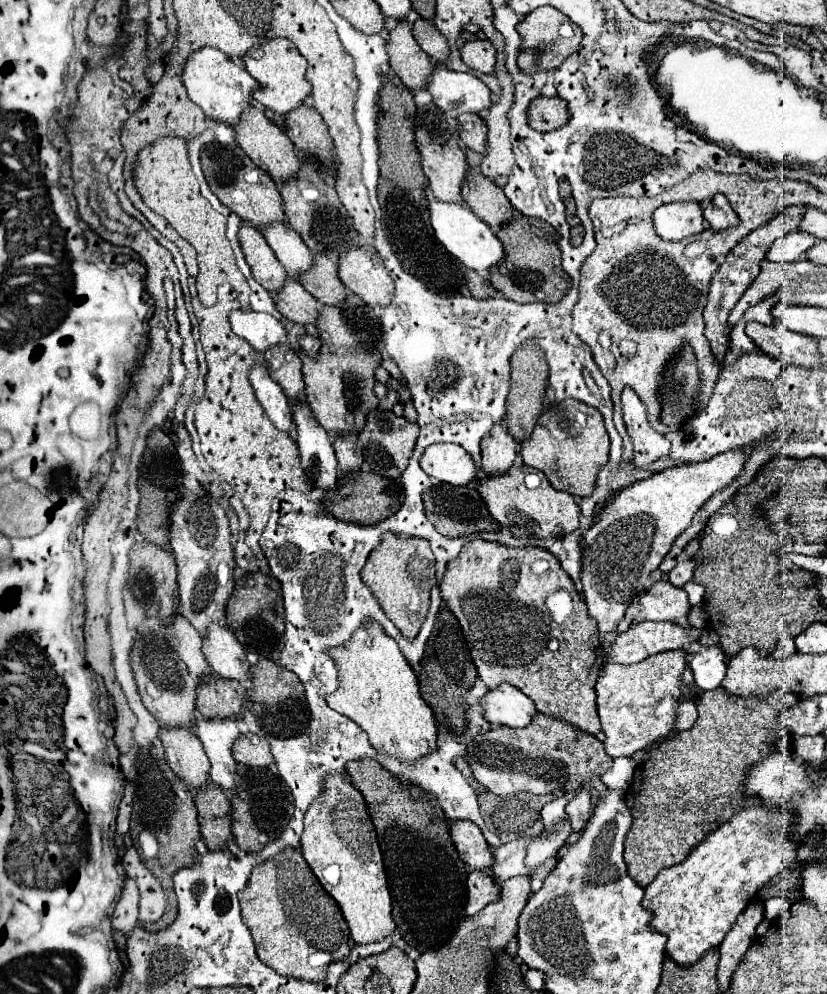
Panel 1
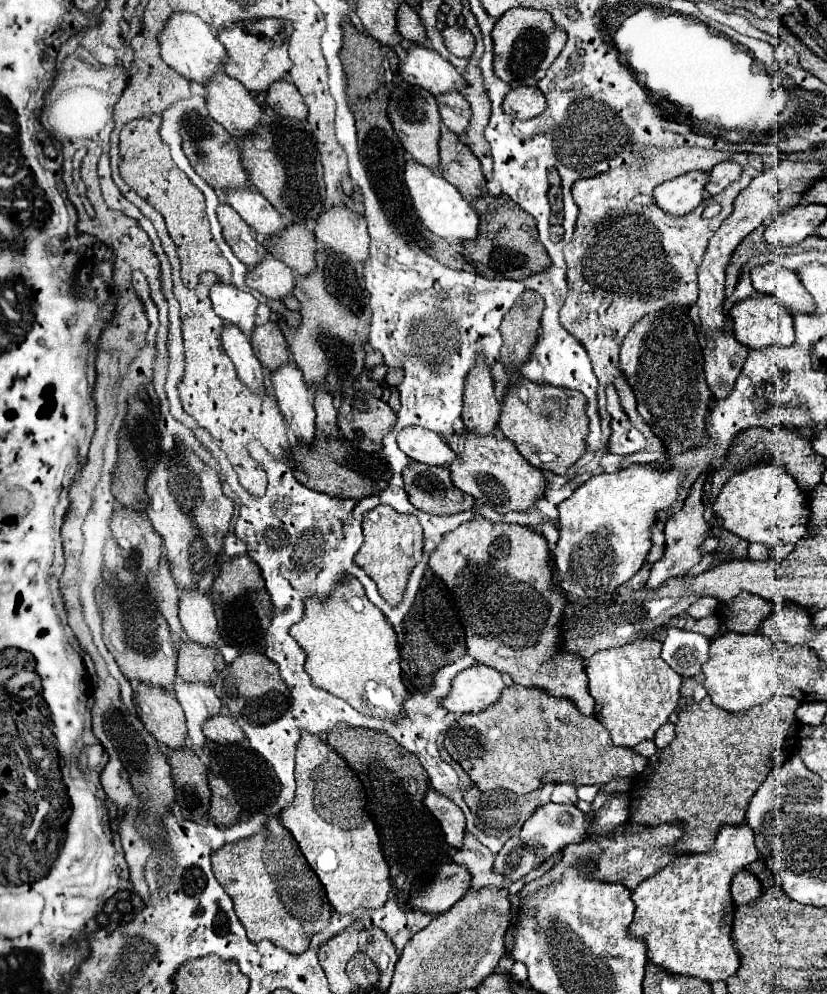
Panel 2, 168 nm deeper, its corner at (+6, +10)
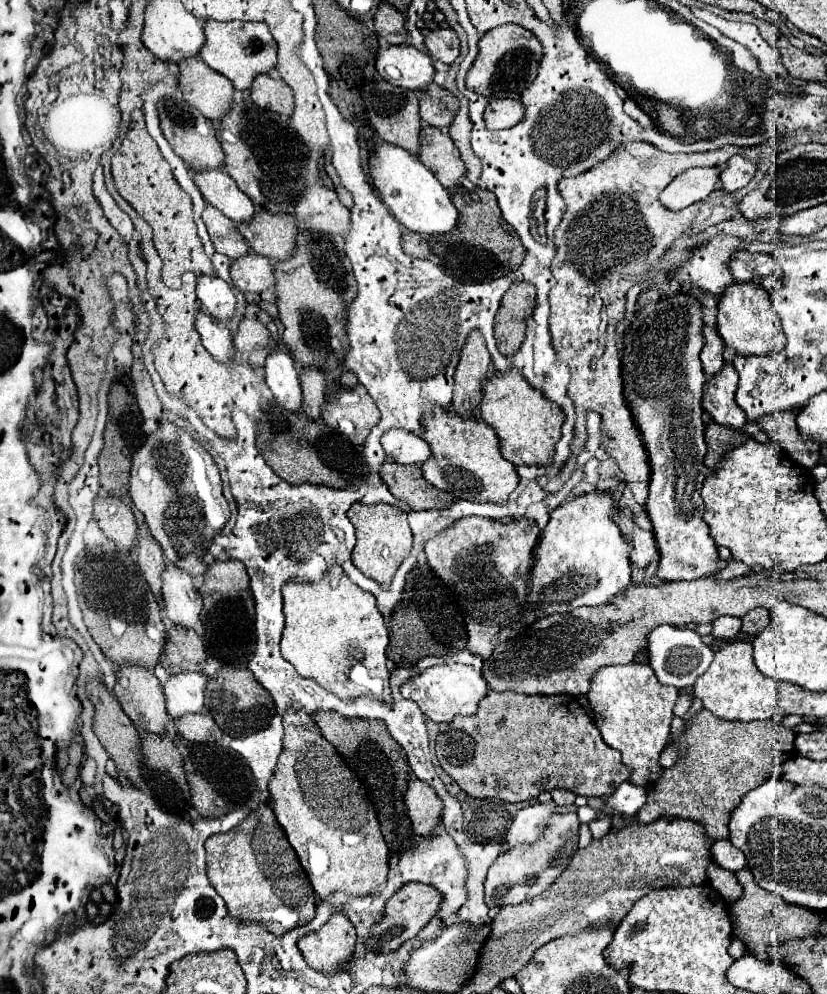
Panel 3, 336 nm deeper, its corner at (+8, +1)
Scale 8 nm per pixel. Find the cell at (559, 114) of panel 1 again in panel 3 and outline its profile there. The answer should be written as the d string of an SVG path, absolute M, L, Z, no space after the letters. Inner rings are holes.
M516 99L490 101L484 111L484 123L488 129L508 129L524 119L524 107Z

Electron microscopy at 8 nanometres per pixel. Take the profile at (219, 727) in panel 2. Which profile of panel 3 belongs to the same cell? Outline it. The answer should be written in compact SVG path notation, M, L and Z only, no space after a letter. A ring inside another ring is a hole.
M188 713L180 719L174 719L174 729L186 739L186 741L198 741L198 743L214 743L222 737L222 731L214 723L210 715L200 713Z

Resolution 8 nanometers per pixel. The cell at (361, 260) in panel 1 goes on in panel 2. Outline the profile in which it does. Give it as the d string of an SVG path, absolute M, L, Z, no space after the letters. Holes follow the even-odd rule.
M330 208L316 222L316 240L330 250L342 254L350 264L368 260L370 236L366 220L348 208Z

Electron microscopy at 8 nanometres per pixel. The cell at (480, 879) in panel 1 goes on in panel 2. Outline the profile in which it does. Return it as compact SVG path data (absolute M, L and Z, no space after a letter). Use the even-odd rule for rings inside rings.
M442 864L432 884L426 884L424 888L414 888L414 896L410 900L410 906L420 912L430 914L442 914L450 910L464 894L470 890L472 876L466 866L460 864Z

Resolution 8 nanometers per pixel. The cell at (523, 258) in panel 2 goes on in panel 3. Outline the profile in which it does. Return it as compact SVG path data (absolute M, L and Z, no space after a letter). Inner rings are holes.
M456 189L452 191L452 203L458 209L458 225L454 227L452 233L442 233L436 237L428 239L428 245L432 253L440 259L440 265L448 275L452 275L458 281L466 281L466 277L478 279L478 275L484 271L482 265L490 265L488 269L488 279L490 277L500 277L524 259L524 247L520 245L520 239L516 237L516 231L502 221L500 207L496 205L496 197L488 189Z

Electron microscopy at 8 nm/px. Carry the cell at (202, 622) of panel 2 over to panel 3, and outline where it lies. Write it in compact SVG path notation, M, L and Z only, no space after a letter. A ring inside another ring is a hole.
M166 565L162 571L162 601L166 615L176 625L200 629L202 597L194 587L192 577L176 565Z

